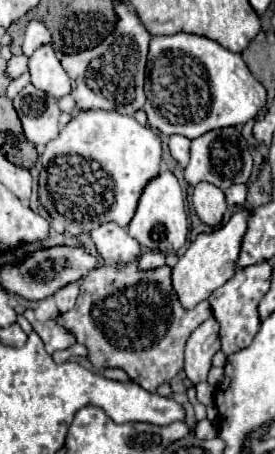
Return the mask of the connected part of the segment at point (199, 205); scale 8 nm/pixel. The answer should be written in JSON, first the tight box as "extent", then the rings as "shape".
{"extent":[193,182,227,226],"shape":[[[199,182],[193,186],[193,206],[197,216],[209,224],[209,226],[219,226],[223,220],[223,214],[227,210],[227,200],[225,192],[219,190],[217,186],[211,186],[211,182]]]}

